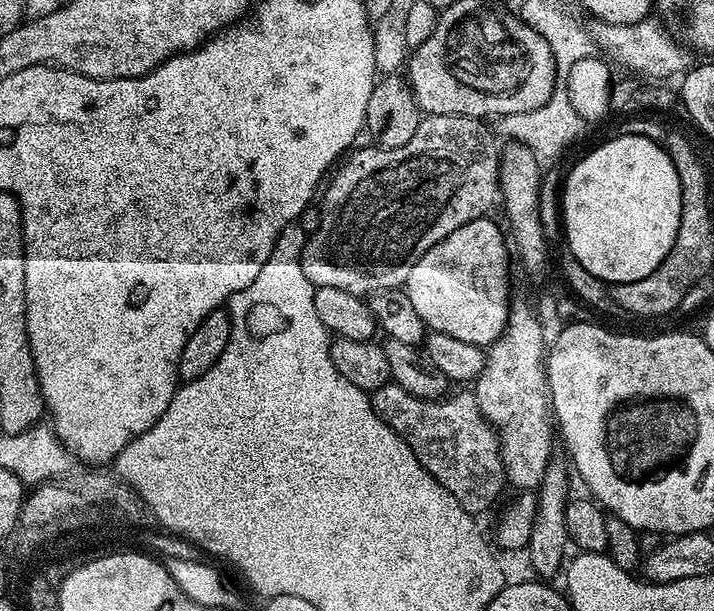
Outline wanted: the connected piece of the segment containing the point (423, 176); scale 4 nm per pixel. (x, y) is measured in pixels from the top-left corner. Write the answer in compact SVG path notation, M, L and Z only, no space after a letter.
M425 115L406 146L371 146L362 149L353 160L345 159L344 169L327 181L328 189L327 184L323 189L321 225L305 239L300 255L300 265L309 282L316 288L335 286L365 298L384 288L399 288L407 285L412 267L439 240L466 222L487 217L492 203L498 200L498 180L484 171L497 148L491 130L484 124L487 123L483 119L474 116Z

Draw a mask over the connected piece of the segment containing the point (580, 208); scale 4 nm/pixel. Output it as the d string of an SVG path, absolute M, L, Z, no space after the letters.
M619 134L613 140L608 140L605 144L600 144L593 150L589 156L584 156L576 165L572 168L572 173L568 176L568 181L564 184L564 232L568 235L568 244L566 244L567 251L574 254L574 258L578 258L578 262L582 262L582 266L586 266L586 270L590 270L590 274L606 278L609 285L621 284L622 282L630 282L634 278L647 276L649 271L656 267L657 263L664 259L664 253L672 249L672 241L678 234L678 226L680 225L680 215L682 214L682 190L680 189L680 183L678 182L678 170L674 170L674 162L670 158L670 154L664 149L663 143L651 140L645 136L630 136L627 134Z

